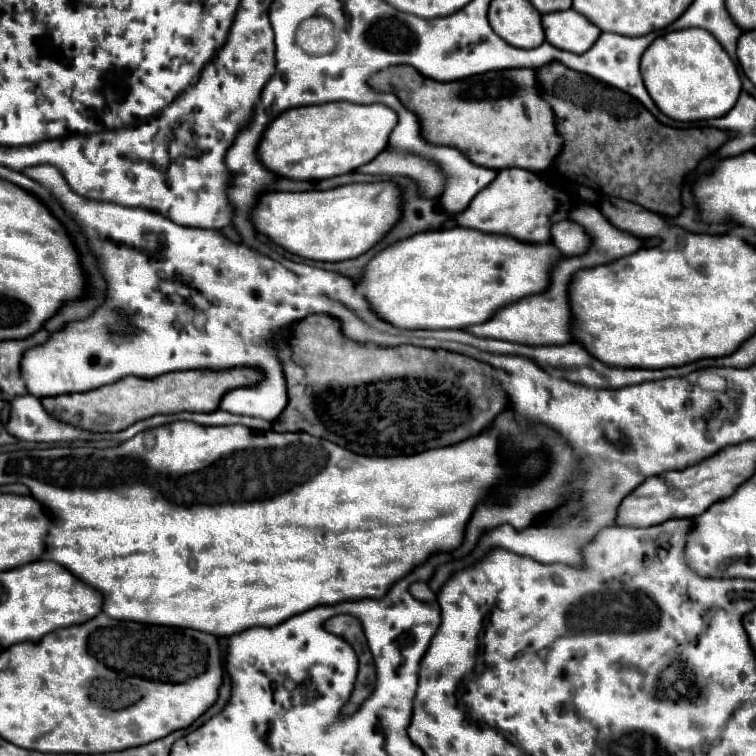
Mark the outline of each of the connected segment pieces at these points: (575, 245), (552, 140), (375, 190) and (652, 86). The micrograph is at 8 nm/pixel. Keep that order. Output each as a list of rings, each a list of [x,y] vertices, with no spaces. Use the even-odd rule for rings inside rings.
[[[572,221],[554,223],[552,229],[550,229],[550,241],[566,257],[584,253],[588,249],[588,237],[586,237],[584,229],[578,223],[572,223]]]
[[[410,65],[382,69],[370,77],[376,91],[392,91],[402,105],[418,115],[422,139],[432,145],[456,147],[472,163],[488,169],[522,167],[534,173],[552,169],[562,139],[554,131],[554,117],[538,95],[532,69],[502,69],[460,81],[440,83],[422,77]]]
[[[354,183],[328,191],[264,193],[252,209],[254,229],[282,249],[312,261],[344,261],[374,247],[400,217],[400,191],[394,183]]]
[[[682,29],[656,37],[642,55],[640,73],[656,107],[676,121],[722,117],[734,107],[742,91],[732,59],[708,31],[700,29]]]

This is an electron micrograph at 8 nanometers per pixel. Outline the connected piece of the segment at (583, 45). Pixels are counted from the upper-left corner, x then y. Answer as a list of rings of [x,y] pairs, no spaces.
[[[574,9],[542,15],[542,27],[550,45],[576,53],[586,53],[600,35],[600,29]]]

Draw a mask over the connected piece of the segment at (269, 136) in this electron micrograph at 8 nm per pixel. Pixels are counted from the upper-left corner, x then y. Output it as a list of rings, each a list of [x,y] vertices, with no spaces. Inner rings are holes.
[[[326,103],[288,109],[262,133],[258,159],[274,175],[292,181],[320,181],[356,171],[386,149],[386,137],[394,129],[396,113],[386,105]]]

